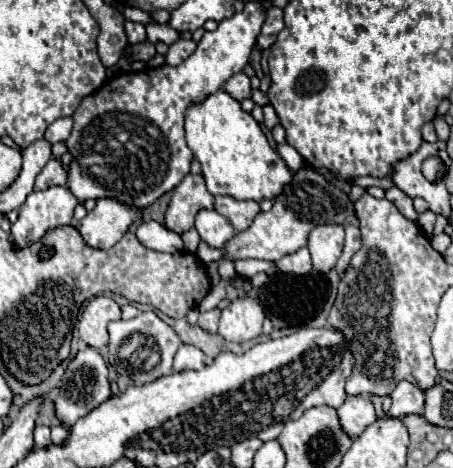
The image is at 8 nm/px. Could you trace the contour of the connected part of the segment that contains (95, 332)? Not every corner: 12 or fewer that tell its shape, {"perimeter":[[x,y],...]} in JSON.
{"perimeter":[[93,298],[79,320],[81,340],[107,346],[107,324],[121,318],[113,298]]}

